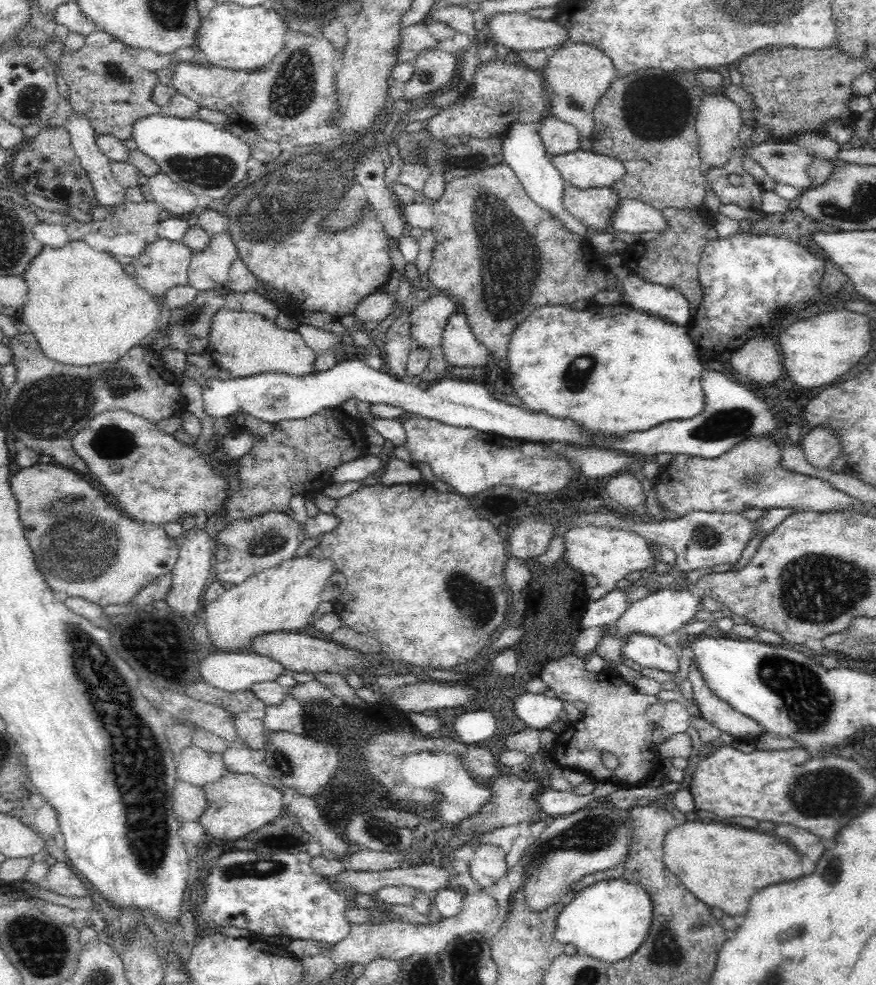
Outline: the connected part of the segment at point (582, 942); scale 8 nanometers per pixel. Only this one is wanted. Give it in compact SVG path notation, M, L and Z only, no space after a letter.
M602 880L582 889L567 904L556 918L554 936L560 944L573 947L581 954L591 956L605 963L618 962L630 956L646 938L652 918L651 896L640 885L630 884L626 880Z

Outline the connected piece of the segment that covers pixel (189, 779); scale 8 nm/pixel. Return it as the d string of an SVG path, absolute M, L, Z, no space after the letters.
M194 745L185 748L175 761L177 778L201 789L215 783L226 773L222 754L208 752Z

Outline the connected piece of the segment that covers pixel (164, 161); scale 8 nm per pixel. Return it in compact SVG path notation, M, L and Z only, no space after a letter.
M166 114L146 116L136 120L132 139L140 152L158 165L160 173L168 175L176 184L196 196L222 199L228 190L245 178L246 161L250 158L249 145L219 126L198 118L168 117Z

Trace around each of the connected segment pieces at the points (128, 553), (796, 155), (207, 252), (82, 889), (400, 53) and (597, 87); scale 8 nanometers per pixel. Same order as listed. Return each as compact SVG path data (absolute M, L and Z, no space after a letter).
M38 462L19 470L12 478L8 480L11 484L12 496L16 499L16 508L19 512L20 523L24 527L24 537L28 545L30 545L31 552L34 556L35 566L42 574L45 582L50 586L51 590L58 597L78 597L88 598L87 602L92 602L100 607L107 607L111 605L126 605L130 598L134 598L144 586L151 584L154 580L171 574L176 568L177 559L179 556L179 549L177 548L175 540L164 531L164 527L160 524L150 524L141 521L136 521L132 517L126 517L126 514L114 509L108 502L100 495L100 492L92 484L82 479L72 469L64 468L61 465L52 462Z
M739 137L732 150L738 149L742 161L748 157L756 161L777 183L794 188L811 188L811 177L807 175L807 166L813 161L804 149L791 142L766 141L754 145L751 139L742 142Z
M228 231L211 236L209 245L202 252L191 253L188 284L197 291L226 285L234 256L238 253Z
M67 863L50 865L44 880L50 891L56 894L72 898L88 897L88 887L86 888L82 880L70 871Z
M426 21L412 24L406 28L399 29L400 42L396 44L394 53L397 64L413 63L416 54L420 54L426 48L438 46L438 41L428 30Z
M569 43L560 46L550 53L544 70L544 81L549 92L552 93L550 94L550 116L558 117L563 122L574 126L579 137L590 138L596 127L593 111L616 76L614 64L601 50L586 43Z

